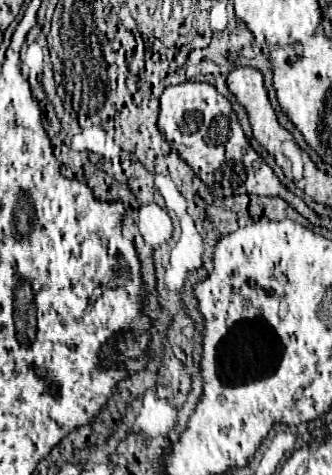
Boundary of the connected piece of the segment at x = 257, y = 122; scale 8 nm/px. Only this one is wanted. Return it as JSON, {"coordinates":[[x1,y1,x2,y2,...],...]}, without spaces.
{"coordinates":[[236,67,236,69,230,71,226,83,228,83,228,89,232,91,232,95,236,97,236,101,248,111,248,119,250,119,250,125,252,125,252,135,254,135,254,139,256,139,270,155,274,155,274,159,276,159,276,163,282,167,284,175,290,177,290,161,282,155,280,145,282,145,284,141,292,139,292,135,290,135,284,127,280,127,278,121,276,121,276,115,274,115,274,111,272,111,272,107,270,107,270,101,268,101,268,93,266,93,266,89,264,89,264,77,262,77,262,73,256,71,256,69,252,69,252,67]]}

